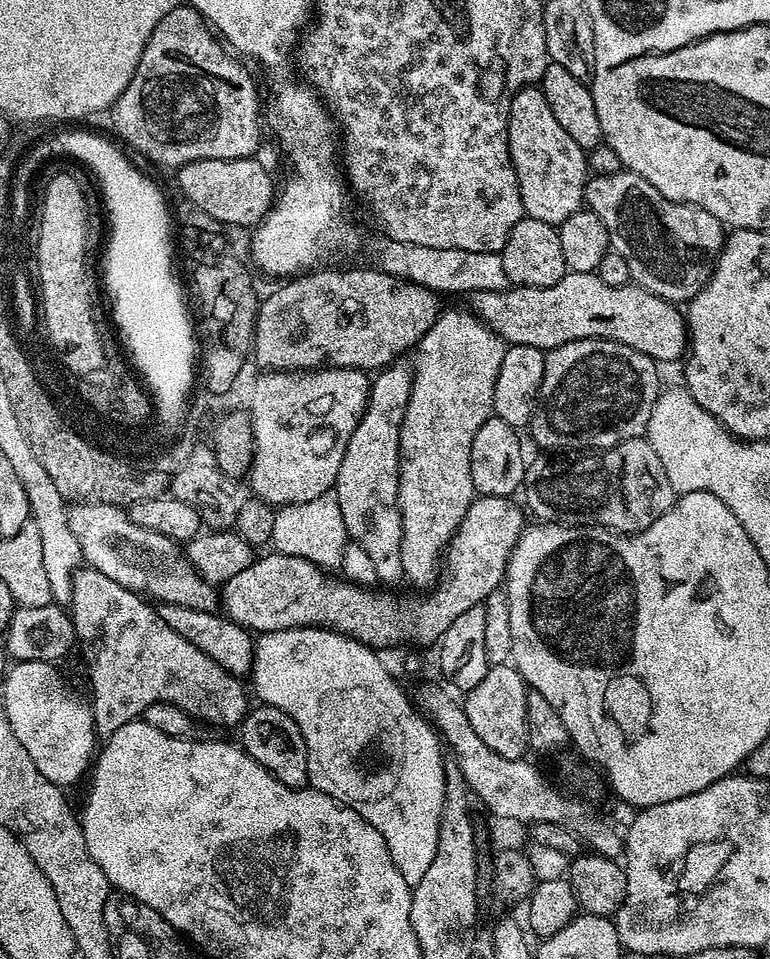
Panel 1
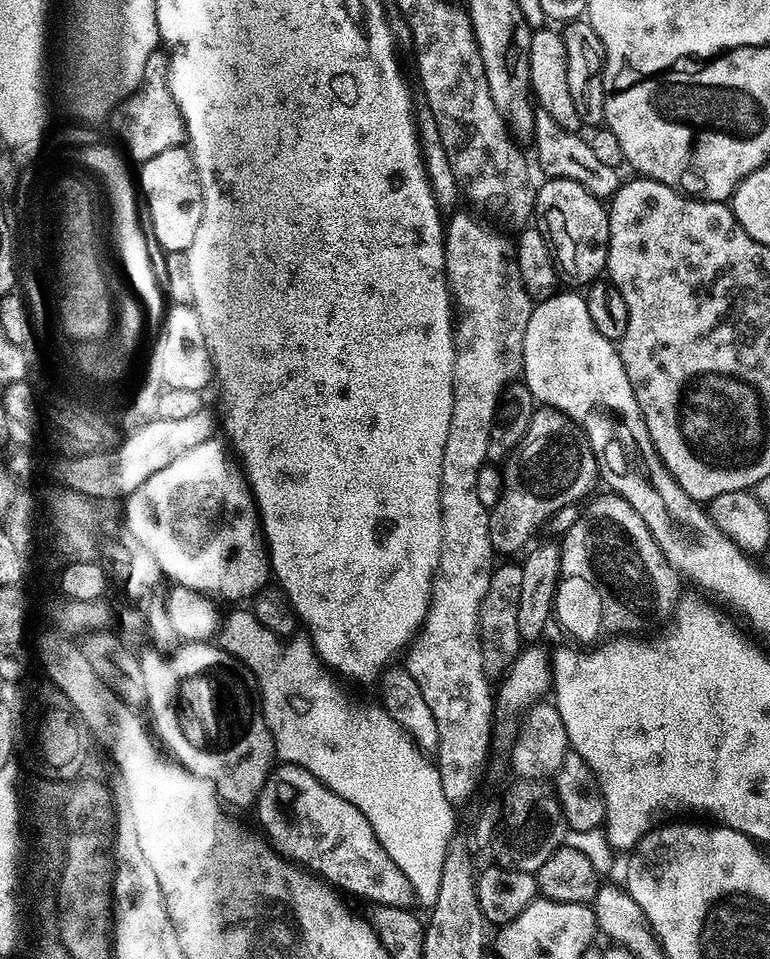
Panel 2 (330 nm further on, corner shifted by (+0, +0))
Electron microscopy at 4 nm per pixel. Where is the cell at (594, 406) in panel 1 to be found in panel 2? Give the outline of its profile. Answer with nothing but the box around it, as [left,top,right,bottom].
[488,407,598,553]

